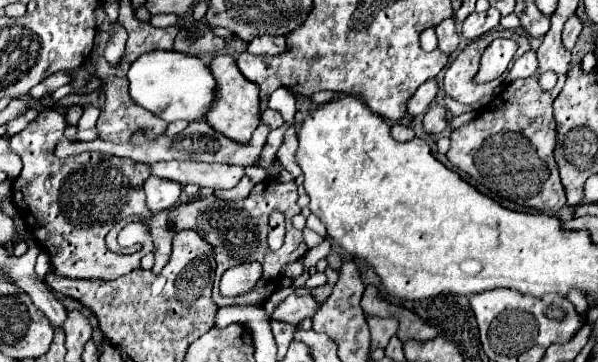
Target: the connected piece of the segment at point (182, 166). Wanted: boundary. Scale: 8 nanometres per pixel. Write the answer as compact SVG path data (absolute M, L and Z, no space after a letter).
M158 162L152 166L152 174L158 178L174 180L182 186L196 184L200 188L228 190L244 178L244 168L206 162Z

